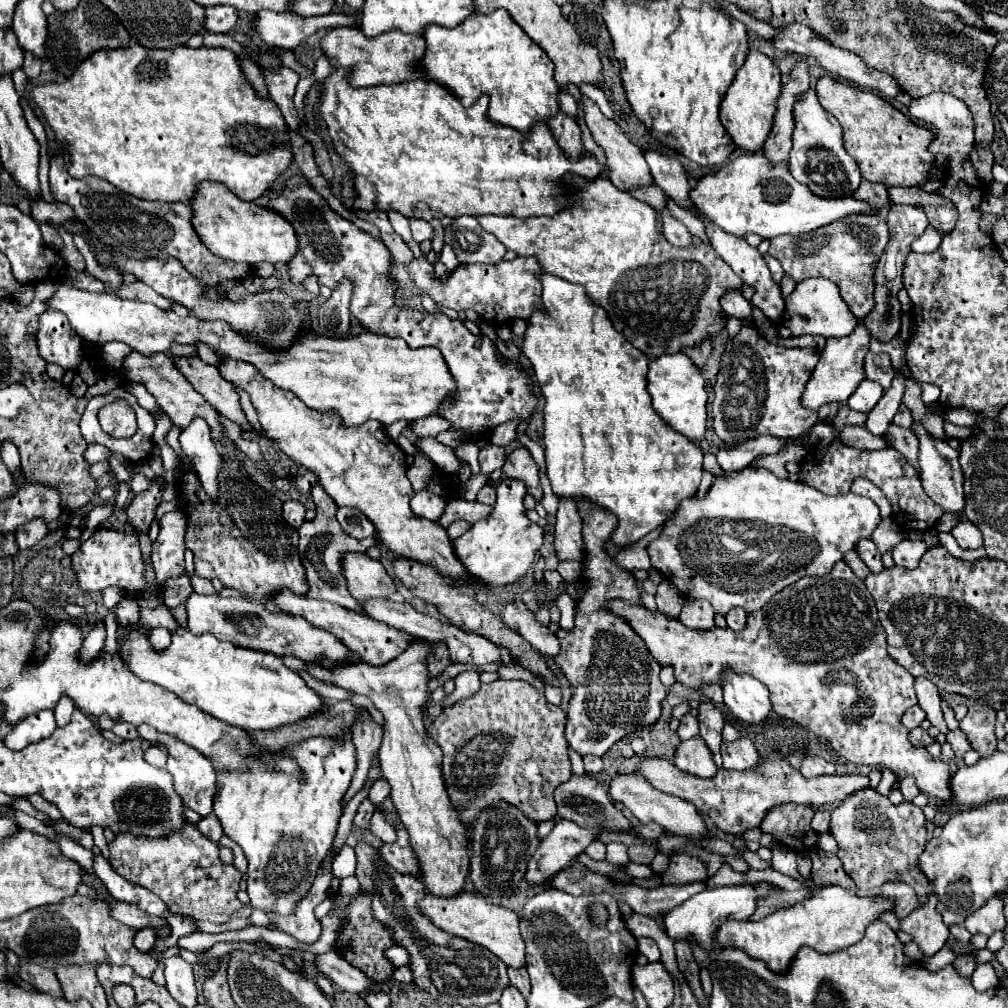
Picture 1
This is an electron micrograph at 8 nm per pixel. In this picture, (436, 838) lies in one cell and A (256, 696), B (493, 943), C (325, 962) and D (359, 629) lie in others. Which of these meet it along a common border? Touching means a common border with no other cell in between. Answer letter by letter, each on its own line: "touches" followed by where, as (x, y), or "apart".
A: touches (287, 666)
B: touches (444, 897)
C: apart
D: touches (383, 663)

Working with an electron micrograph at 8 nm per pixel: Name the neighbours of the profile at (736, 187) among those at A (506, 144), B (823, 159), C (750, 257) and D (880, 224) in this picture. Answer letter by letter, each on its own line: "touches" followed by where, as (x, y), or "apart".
A: apart
B: touches (809, 188)
C: touches (725, 231)
D: touches (824, 225)

